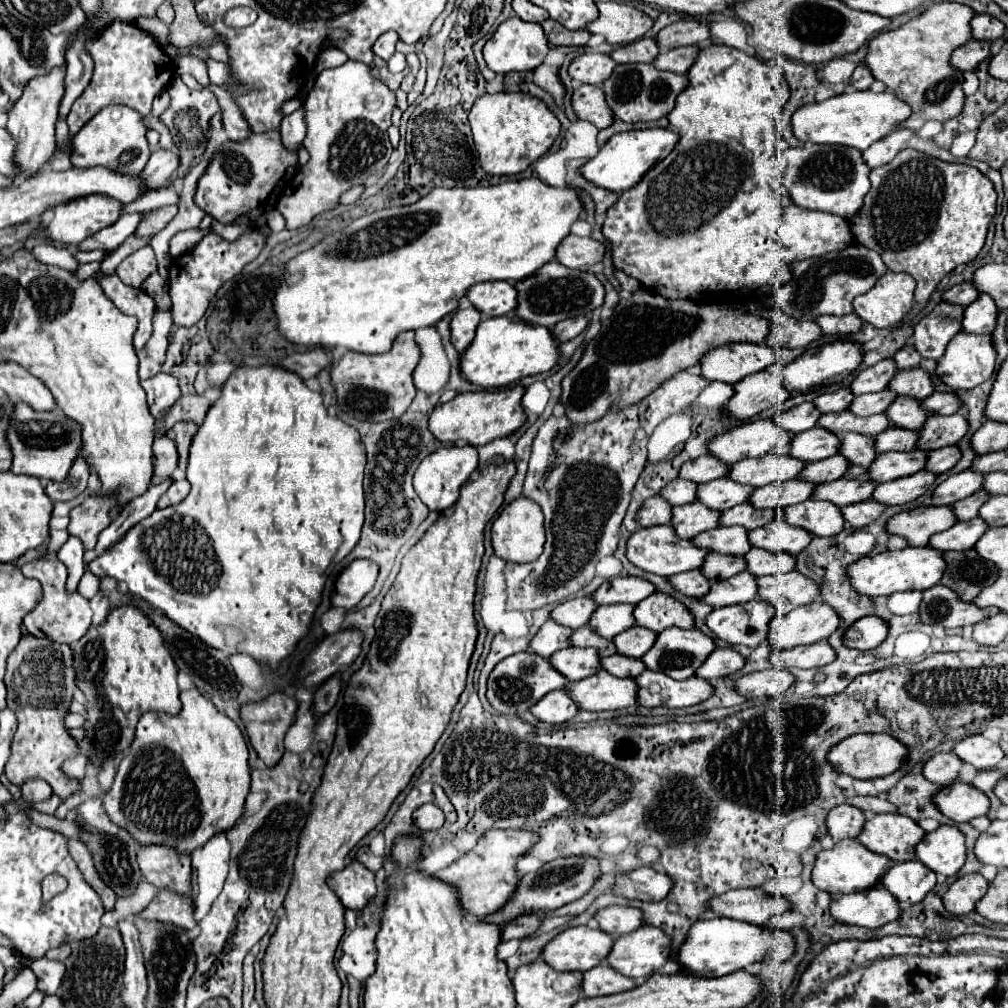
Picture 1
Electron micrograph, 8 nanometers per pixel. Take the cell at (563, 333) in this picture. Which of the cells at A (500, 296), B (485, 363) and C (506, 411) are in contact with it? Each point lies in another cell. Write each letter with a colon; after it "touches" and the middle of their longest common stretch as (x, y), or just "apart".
A: apart
B: touches (552, 336)
C: apart

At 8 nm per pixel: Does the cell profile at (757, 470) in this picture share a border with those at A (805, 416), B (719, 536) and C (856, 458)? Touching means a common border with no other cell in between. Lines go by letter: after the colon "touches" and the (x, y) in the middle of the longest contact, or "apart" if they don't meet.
A: apart
B: apart
C: apart

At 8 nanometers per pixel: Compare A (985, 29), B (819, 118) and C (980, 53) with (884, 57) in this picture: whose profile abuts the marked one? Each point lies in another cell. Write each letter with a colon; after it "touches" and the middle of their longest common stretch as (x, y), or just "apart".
A: touches (970, 25)
B: touches (902, 101)
C: touches (952, 54)

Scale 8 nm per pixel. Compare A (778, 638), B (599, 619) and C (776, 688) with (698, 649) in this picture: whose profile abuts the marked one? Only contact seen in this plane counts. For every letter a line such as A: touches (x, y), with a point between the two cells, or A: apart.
A: apart
B: apart
C: apart

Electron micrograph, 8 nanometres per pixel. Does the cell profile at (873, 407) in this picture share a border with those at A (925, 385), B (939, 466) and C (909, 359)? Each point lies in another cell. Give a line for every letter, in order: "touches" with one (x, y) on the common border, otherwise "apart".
A: touches (893, 391)
B: apart
C: apart

